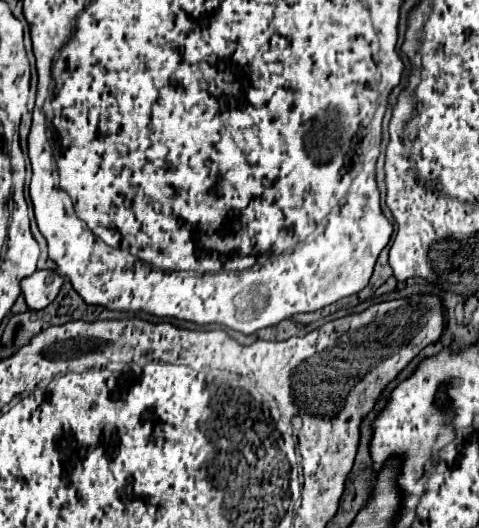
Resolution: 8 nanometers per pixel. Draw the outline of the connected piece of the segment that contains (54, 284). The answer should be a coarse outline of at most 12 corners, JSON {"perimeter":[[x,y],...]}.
{"perimeter":[[36,271],[20,287],[28,309],[40,311],[56,299],[64,279]]}

